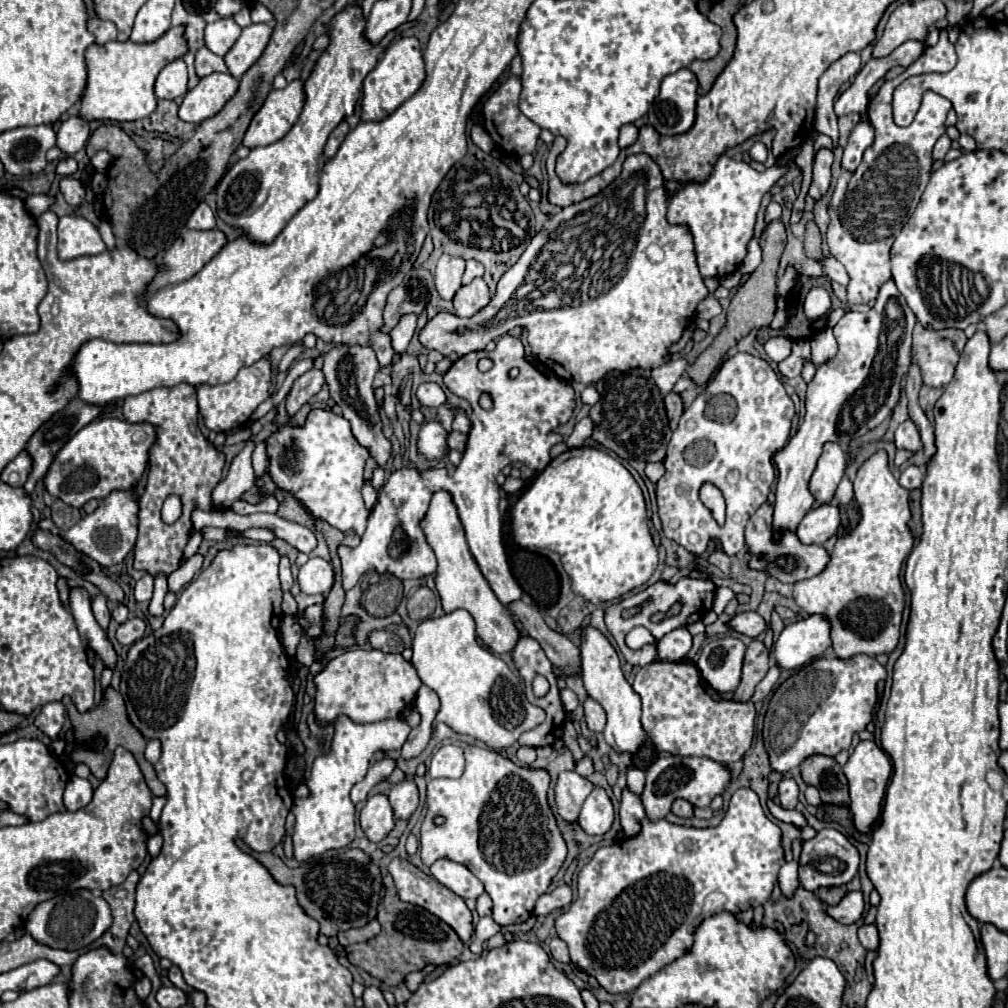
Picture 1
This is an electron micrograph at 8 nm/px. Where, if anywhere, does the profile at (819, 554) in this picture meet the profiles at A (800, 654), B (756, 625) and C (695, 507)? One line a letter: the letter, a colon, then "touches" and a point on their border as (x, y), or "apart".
A: apart
B: apart
C: touches (747, 523)

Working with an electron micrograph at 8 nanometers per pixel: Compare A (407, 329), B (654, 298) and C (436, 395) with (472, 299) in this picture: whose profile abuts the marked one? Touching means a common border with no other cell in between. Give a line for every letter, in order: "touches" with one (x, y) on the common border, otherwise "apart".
A: apart
B: touches (473, 313)
C: apart

